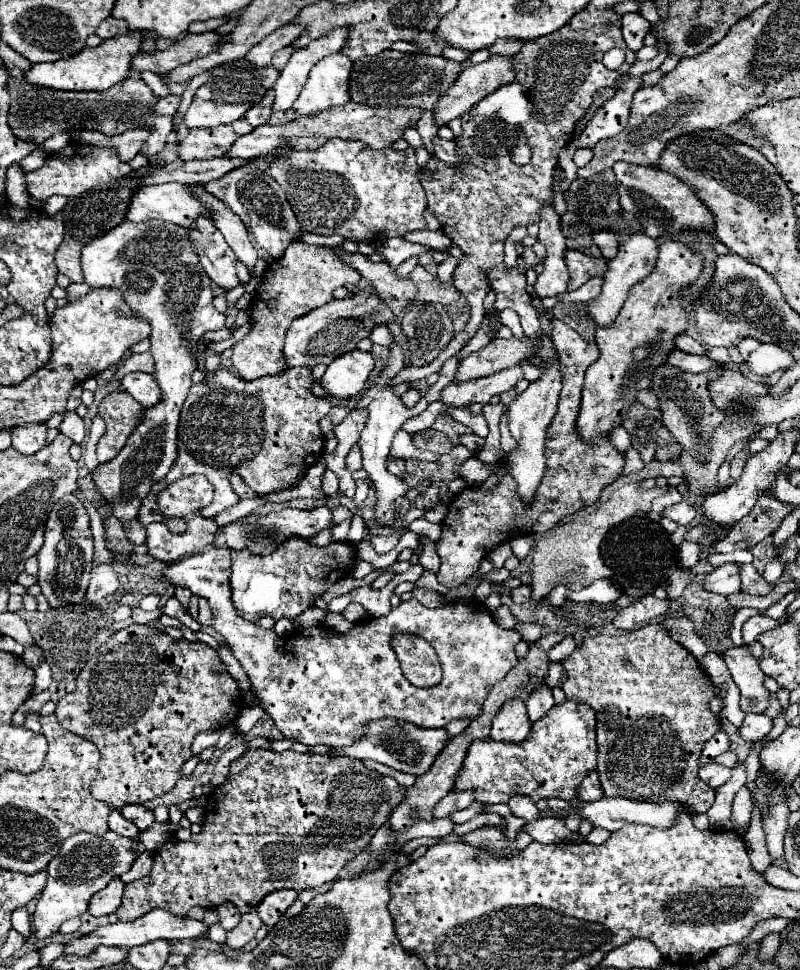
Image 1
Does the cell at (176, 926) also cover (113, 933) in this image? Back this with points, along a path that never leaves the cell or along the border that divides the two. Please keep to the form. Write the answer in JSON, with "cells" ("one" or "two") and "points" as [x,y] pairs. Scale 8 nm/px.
{"cells":"one","points":[[145,930]]}

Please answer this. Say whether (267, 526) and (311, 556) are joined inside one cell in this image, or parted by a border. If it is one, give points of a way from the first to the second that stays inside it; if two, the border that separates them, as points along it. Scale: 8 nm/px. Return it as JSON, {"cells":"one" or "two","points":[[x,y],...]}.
{"cells":"two","points":[[232,550],[247,550],[256,556],[267,556],[276,551],[279,545],[282,545],[291,537],[302,537],[307,540]]}

